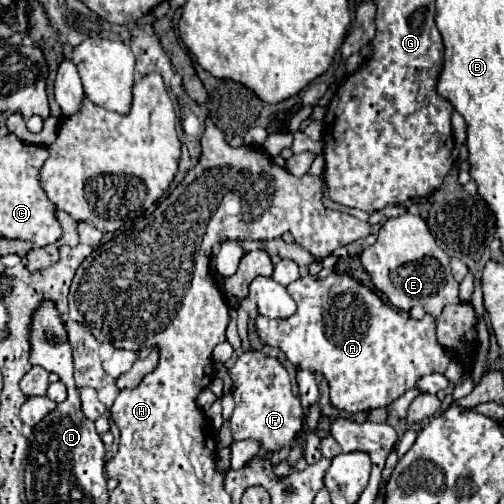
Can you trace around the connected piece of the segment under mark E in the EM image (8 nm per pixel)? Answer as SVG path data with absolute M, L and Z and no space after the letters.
M410 212L388 218L380 232L376 244L362 252L362 266L372 276L374 286L386 294L392 306L400 310L410 310L412 306L422 306L434 318L442 312L446 304L458 304L458 282L452 276L446 252L436 244L426 222Z

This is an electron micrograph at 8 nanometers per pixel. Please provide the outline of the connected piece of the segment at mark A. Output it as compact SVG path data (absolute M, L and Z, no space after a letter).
M332 272L326 278L304 276L286 286L288 294L296 302L296 312L284 320L272 320L266 316L256 318L256 334L262 344L280 348L286 358L302 370L320 372L330 386L330 400L336 408L354 414L374 408L386 408L406 390L412 390L418 378L426 374L444 374L450 364L450 354L436 342L436 320L430 314L424 314L422 320L414 320L390 304L386 304L374 290L360 284L348 274Z

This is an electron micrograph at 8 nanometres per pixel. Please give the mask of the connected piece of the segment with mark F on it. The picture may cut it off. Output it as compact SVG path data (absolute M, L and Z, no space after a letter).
M246 350L230 374L234 382L232 396L236 402L234 414L230 418L234 442L254 438L268 454L274 454L282 446L290 444L302 428L302 406L300 398L292 394L286 368L276 358L264 356L260 350Z

